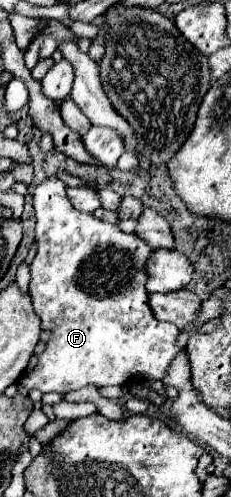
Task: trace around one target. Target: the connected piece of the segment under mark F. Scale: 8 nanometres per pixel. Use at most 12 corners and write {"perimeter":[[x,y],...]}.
{"perimeter":[[34,189],[30,295],[54,337],[18,387],[160,381],[154,249]]}

